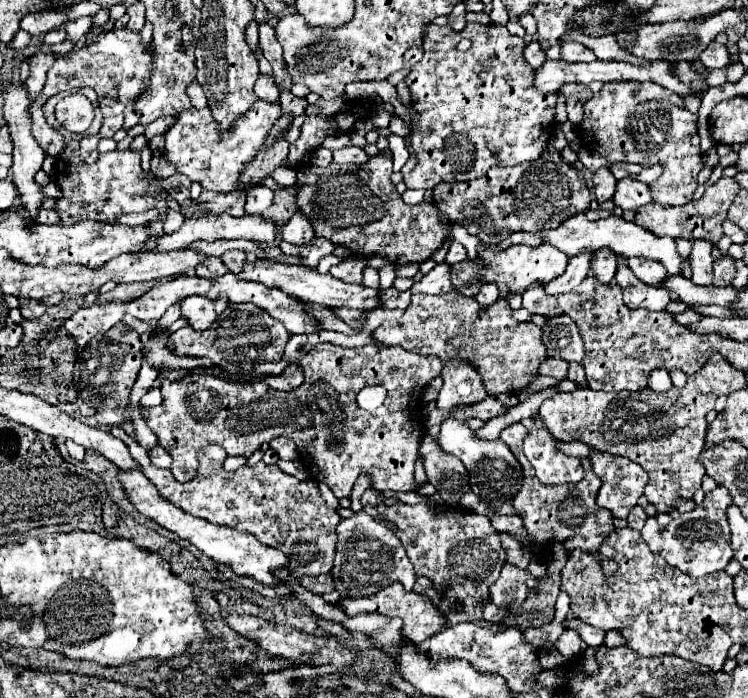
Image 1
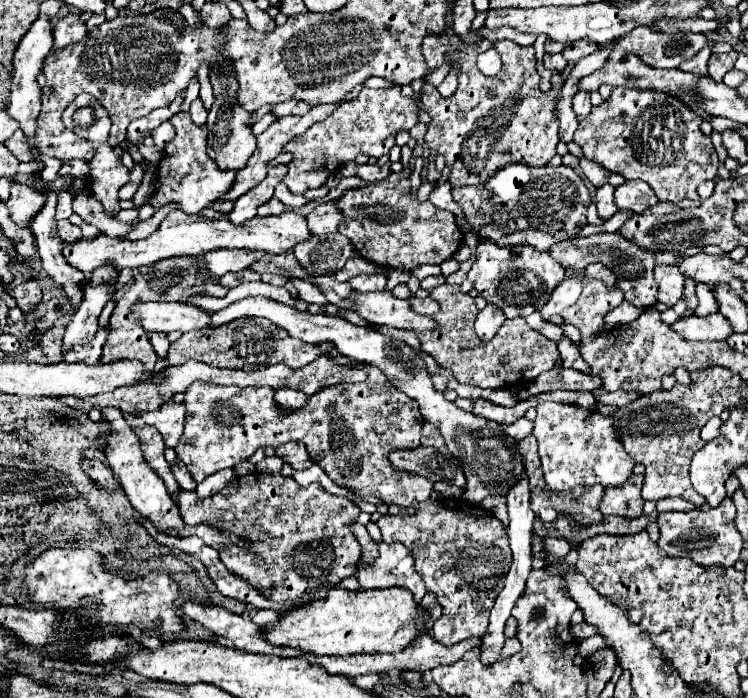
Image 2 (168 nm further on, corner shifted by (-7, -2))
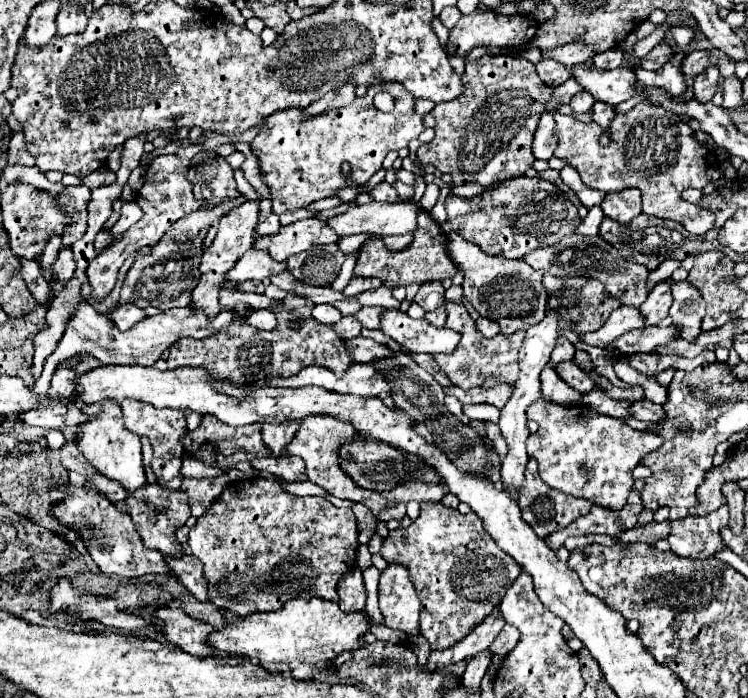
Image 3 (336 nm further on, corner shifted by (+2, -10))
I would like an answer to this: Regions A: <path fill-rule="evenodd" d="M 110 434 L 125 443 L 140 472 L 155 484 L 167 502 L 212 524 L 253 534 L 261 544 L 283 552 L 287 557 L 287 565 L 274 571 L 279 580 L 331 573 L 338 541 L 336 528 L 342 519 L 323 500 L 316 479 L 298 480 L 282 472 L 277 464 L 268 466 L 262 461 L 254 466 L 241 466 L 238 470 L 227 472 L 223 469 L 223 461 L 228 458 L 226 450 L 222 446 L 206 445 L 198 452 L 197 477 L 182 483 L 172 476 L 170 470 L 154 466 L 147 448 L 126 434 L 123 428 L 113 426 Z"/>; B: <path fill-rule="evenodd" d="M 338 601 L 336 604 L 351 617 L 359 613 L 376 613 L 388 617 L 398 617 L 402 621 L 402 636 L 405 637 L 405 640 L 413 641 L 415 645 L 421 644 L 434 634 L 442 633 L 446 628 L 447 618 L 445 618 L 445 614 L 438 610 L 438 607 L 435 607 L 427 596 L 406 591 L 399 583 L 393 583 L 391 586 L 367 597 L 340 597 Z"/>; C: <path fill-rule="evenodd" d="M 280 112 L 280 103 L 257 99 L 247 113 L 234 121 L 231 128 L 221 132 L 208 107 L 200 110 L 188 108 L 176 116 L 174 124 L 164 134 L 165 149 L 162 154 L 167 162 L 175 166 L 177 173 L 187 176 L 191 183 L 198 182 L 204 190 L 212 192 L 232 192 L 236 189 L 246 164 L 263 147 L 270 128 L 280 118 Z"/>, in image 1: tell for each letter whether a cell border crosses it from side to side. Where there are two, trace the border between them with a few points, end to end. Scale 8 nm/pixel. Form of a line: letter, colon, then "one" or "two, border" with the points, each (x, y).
A: one
B: one
C: one

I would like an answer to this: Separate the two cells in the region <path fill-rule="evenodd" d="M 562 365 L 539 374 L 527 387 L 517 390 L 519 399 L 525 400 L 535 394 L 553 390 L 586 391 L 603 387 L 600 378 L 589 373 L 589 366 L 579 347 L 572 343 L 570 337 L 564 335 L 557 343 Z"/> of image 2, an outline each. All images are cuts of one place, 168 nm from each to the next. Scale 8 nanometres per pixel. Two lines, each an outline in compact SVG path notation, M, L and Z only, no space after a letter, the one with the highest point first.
M564 335L557 343L558 351L560 353L562 365L564 368L572 368L580 372L589 373L589 366L582 354L579 347L572 343L570 337Z
M559 366L539 374L527 387L517 390L519 399L525 400L535 394L551 392L553 390L586 391L603 387L600 378L591 373L580 372L572 368Z

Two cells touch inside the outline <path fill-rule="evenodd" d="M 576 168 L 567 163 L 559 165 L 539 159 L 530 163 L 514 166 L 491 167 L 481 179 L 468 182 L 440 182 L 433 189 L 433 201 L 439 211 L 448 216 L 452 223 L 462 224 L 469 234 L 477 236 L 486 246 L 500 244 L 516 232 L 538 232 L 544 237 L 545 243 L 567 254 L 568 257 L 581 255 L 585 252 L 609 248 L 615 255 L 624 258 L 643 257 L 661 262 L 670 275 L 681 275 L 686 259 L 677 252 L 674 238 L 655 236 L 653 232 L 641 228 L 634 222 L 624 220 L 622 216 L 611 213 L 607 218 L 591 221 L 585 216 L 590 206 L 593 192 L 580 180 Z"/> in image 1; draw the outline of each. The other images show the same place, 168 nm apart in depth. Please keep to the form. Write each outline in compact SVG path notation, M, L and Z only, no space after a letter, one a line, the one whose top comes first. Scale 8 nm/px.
M539 159L514 166L491 167L481 179L468 182L440 182L433 189L433 201L439 211L452 223L462 224L469 234L477 236L486 246L500 244L516 232L538 232L556 229L570 216L585 213L590 206L593 192L580 180L576 168L567 163L559 165Z
M585 213L570 216L558 225L556 229L542 229L540 234L544 237L545 243L554 246L555 249L567 254L568 257L581 255L585 252L594 253L596 250L609 248L615 255L621 255L624 258L643 257L649 260L661 262L667 268L667 273L670 275L681 275L683 265L686 259L682 258L677 252L677 244L674 238L669 236L655 236L653 232L641 228L634 222L624 220L622 216L611 213L607 218L597 221L587 219Z

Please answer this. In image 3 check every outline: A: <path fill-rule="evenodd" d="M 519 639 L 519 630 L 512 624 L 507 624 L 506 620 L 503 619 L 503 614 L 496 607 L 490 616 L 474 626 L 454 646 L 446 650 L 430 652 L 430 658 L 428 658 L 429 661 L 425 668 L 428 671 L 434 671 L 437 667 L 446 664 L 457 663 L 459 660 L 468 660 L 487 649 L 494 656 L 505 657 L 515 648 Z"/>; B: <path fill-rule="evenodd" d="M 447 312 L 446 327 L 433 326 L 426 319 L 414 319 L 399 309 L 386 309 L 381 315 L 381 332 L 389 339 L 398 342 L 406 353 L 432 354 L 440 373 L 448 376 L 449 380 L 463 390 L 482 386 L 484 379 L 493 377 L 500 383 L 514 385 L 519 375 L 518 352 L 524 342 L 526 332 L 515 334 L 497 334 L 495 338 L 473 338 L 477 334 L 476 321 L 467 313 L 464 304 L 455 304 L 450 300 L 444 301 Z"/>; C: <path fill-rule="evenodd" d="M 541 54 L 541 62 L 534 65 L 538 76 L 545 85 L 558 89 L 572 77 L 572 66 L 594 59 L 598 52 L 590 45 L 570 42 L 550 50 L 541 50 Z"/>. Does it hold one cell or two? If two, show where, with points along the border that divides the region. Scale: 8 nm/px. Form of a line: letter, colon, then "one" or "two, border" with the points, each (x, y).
A: two, border (505, 622), (497, 635), (488, 648)
B: two, border (446, 327), (454, 329), (461, 336), (458, 346), (450, 353), (436, 353), (434, 355)
C: two, border (543, 58), (551, 57), (556, 59), (570, 69)

